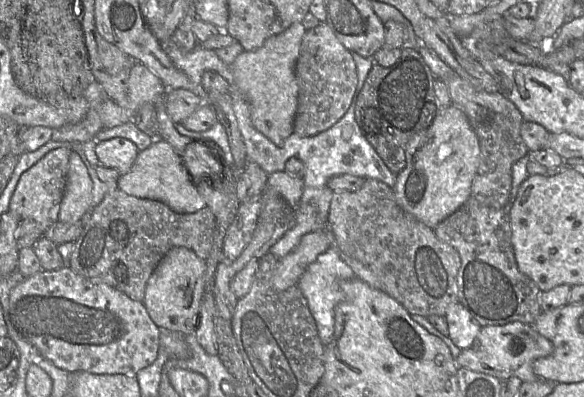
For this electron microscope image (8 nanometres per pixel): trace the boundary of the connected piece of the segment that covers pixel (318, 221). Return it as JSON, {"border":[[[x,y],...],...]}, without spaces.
{"border":[[[327,186],[304,187],[299,203],[295,206],[295,224],[271,248],[277,258],[290,253],[307,233],[328,229],[328,214],[334,192]]]}

